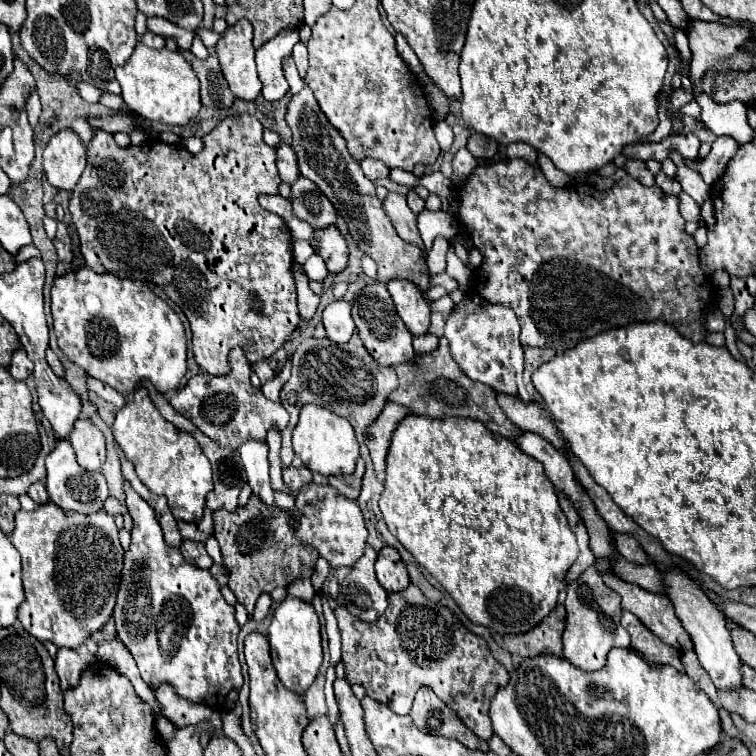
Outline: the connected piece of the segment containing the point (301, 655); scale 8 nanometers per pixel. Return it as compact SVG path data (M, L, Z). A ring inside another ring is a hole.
M287 596L273 614L271 626L269 626L269 644L271 644L271 658L273 666L277 670L277 676L281 678L283 686L291 692L303 694L309 684L317 678L321 662L323 662L323 646L321 646L321 624L319 616L313 610L313 606L301 598Z

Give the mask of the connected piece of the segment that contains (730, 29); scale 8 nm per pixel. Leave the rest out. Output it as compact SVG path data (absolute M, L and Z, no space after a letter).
M689 22L687 38L691 32L691 52L693 52L693 60L691 60L691 70L689 70L689 78L693 84L693 92L703 92L701 88L701 80L703 74L707 70L711 70L717 62L721 62L727 56L733 56L737 52L737 48L752 37L752 30L747 28L739 28L739 26L725 26L719 22L701 22L695 24Z

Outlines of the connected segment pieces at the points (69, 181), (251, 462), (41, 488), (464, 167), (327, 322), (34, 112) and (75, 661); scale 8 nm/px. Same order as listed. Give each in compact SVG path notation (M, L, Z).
M66 128L55 134L51 142L47 143L43 162L47 178L59 180L51 182L55 188L73 190L87 164L87 146L81 142L79 152L79 136L71 128Z
M245 440L239 446L239 454L247 472L247 480L265 504L273 504L273 488L269 476L269 446L265 440Z
M35 482L27 494L37 502L37 504L43 504L43 502L49 502L49 494L47 494L47 488L45 488L45 482Z
M461 148L453 158L453 178L455 180L467 178L475 166L477 166L477 160L473 158L473 154L467 148Z
M335 300L323 310L323 326L327 330L327 338L345 344L355 332L355 322L351 318L351 304L345 300Z
M35 90L31 92L31 96L27 100L27 114L29 114L31 126L35 126L37 120L39 120L39 116L41 116L41 102L39 102L39 96L37 96Z
M87 646L61 648L55 658L55 670L59 674L61 689L66 691L77 686L85 668L89 668L89 664L93 664L95 660L95 654L89 652Z

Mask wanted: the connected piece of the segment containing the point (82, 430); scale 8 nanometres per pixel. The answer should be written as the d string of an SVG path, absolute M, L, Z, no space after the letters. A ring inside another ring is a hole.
M79 418L69 436L69 442L75 448L77 460L83 468L87 470L101 468L101 464L105 462L105 436L91 420Z

